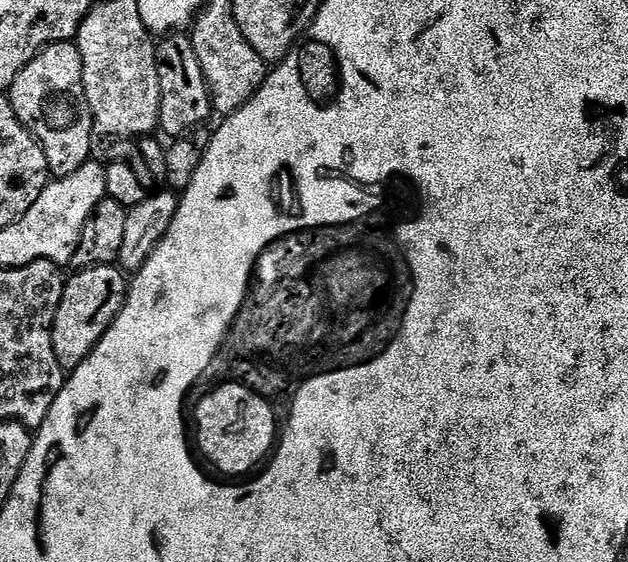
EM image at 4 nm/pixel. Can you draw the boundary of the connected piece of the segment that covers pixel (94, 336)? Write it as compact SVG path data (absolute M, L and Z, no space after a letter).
M115 265L77 270L71 276L73 278L69 277L65 281L64 295L52 325L54 356L68 372L75 370L82 360L86 360L86 356L90 356L126 301L126 274Z

